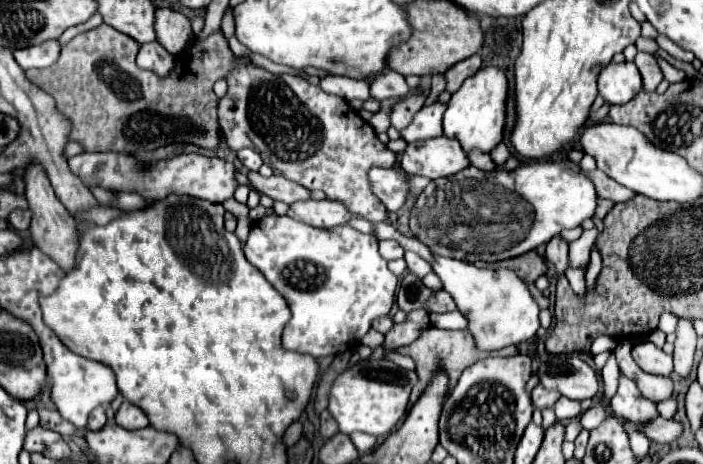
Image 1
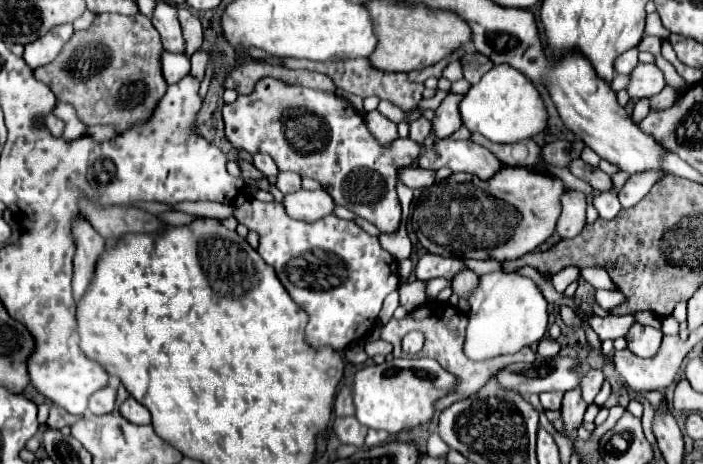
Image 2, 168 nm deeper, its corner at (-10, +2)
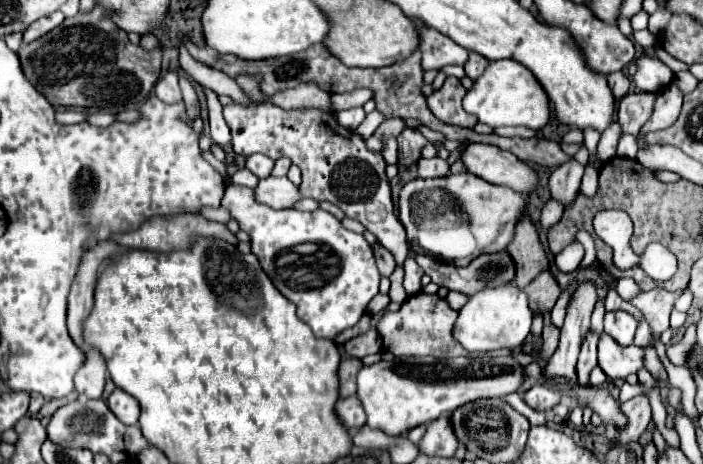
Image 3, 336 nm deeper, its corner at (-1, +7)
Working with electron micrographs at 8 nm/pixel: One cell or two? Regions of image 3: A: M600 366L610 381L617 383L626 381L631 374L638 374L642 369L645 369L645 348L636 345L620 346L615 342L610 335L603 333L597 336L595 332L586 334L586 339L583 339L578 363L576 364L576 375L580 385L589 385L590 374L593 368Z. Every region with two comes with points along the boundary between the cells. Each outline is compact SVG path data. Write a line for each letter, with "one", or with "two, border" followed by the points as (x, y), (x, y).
A: two, border (599, 336), (596, 343), (598, 365)

